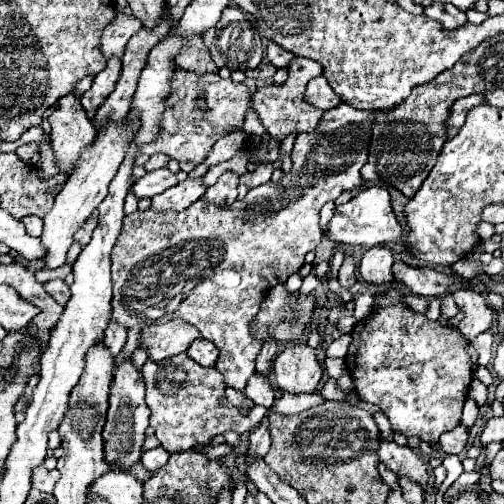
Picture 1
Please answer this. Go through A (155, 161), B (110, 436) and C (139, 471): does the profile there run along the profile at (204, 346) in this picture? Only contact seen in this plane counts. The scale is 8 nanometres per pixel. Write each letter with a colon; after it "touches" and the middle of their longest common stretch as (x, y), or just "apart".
A: apart
B: apart
C: apart

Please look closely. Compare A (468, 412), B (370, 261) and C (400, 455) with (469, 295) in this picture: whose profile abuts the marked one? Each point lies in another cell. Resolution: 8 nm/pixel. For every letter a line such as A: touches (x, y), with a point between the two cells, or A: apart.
A: apart
B: apart
C: apart

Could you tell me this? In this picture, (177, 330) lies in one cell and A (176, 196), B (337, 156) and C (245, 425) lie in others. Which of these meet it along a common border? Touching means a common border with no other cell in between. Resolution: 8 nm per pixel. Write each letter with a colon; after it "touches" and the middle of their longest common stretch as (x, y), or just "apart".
A: apart
B: touches (182, 319)
C: touches (167, 358)

